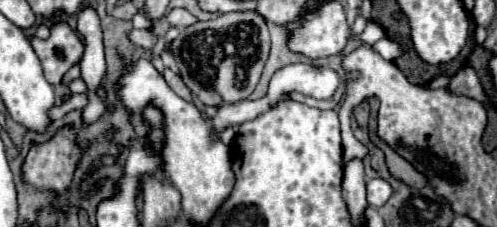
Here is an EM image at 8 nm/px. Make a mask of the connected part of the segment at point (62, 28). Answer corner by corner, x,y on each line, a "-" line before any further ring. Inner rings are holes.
65,22
53,24
51,36
47,40
33,38
31,46
43,64
45,78
51,84
59,84
63,74
83,56
83,44

